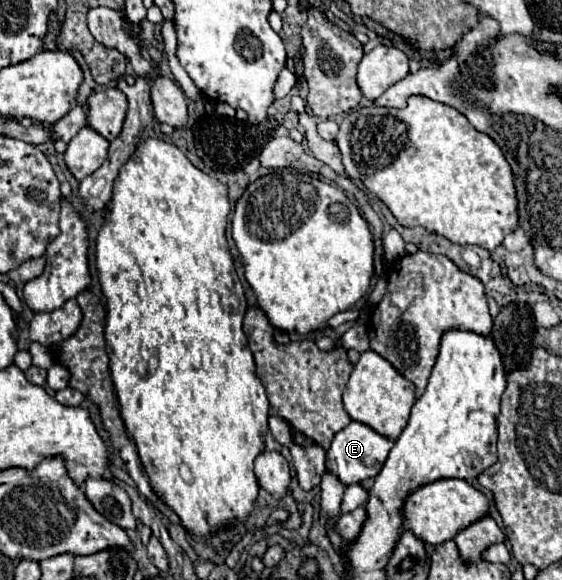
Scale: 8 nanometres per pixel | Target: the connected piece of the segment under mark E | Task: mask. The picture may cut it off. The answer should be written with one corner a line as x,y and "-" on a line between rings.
352,421
350,425
346,425
342,431
338,431
326,451
326,469
330,473
334,473
344,485
352,485
352,483
362,483
364,479
372,479
374,475
378,475
382,463
386,461
386,455
390,453
390,447
394,443
382,435
378,435
374,429
370,429
364,423

